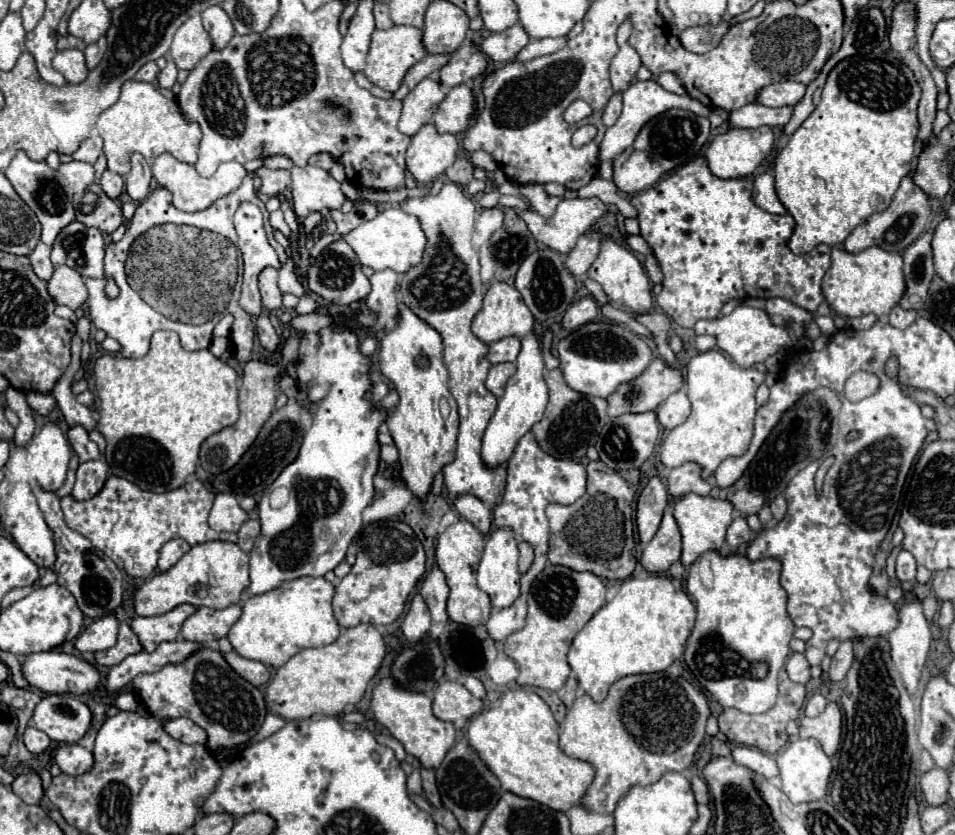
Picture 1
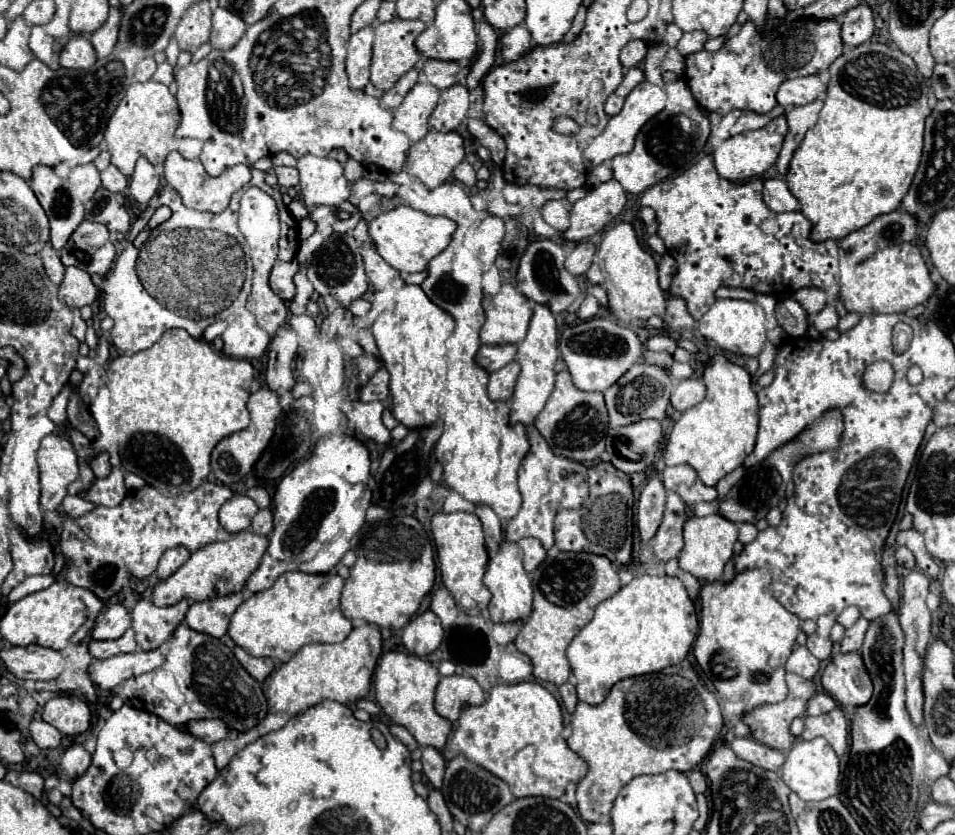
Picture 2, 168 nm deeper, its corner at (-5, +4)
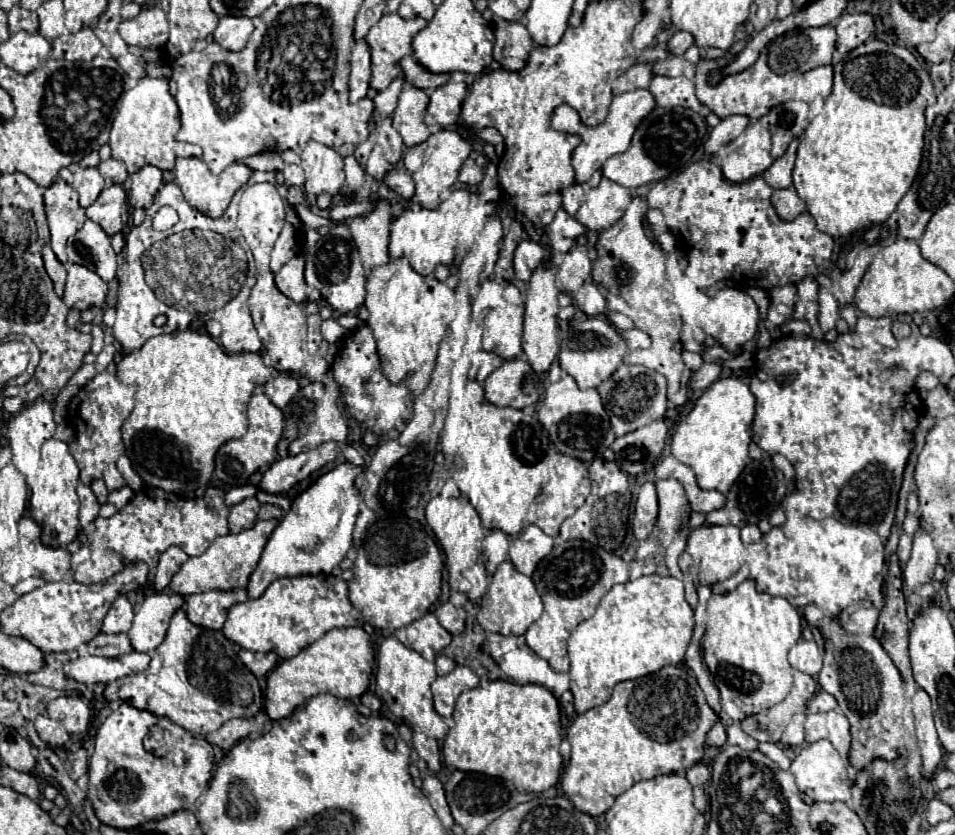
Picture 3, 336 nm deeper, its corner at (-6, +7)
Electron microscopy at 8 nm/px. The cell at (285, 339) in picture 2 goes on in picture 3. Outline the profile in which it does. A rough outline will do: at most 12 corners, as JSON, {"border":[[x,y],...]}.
{"border":[[280,373],[264,385],[264,393],[284,409],[298,389],[290,373]]}

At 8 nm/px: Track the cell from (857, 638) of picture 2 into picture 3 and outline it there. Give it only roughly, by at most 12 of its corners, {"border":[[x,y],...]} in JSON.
{"border":[[862,607],[844,623],[848,633],[872,635],[878,609]]}

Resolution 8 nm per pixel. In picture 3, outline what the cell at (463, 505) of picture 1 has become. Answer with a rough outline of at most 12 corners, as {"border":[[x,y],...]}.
{"border":[[488,531],[482,543],[486,573],[508,559],[508,537]]}

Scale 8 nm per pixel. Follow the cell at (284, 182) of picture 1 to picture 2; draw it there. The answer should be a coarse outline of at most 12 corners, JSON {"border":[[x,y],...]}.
{"border":[[275,166],[279,186],[291,188],[299,182],[297,168]]}

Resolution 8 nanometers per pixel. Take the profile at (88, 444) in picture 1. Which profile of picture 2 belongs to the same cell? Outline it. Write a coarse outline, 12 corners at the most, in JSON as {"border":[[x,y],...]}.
{"border":[[97,450],[89,466],[95,476],[105,476],[111,468],[109,454]]}

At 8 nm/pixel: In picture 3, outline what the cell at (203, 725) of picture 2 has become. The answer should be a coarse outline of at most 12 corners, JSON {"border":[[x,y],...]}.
{"border":[[230,719],[206,741],[230,749],[256,729],[254,719]]}

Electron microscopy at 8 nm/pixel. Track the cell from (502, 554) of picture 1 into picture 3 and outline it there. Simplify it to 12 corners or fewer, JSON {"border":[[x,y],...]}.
{"border":[[504,561],[478,609],[482,629],[524,635],[544,607]]}

